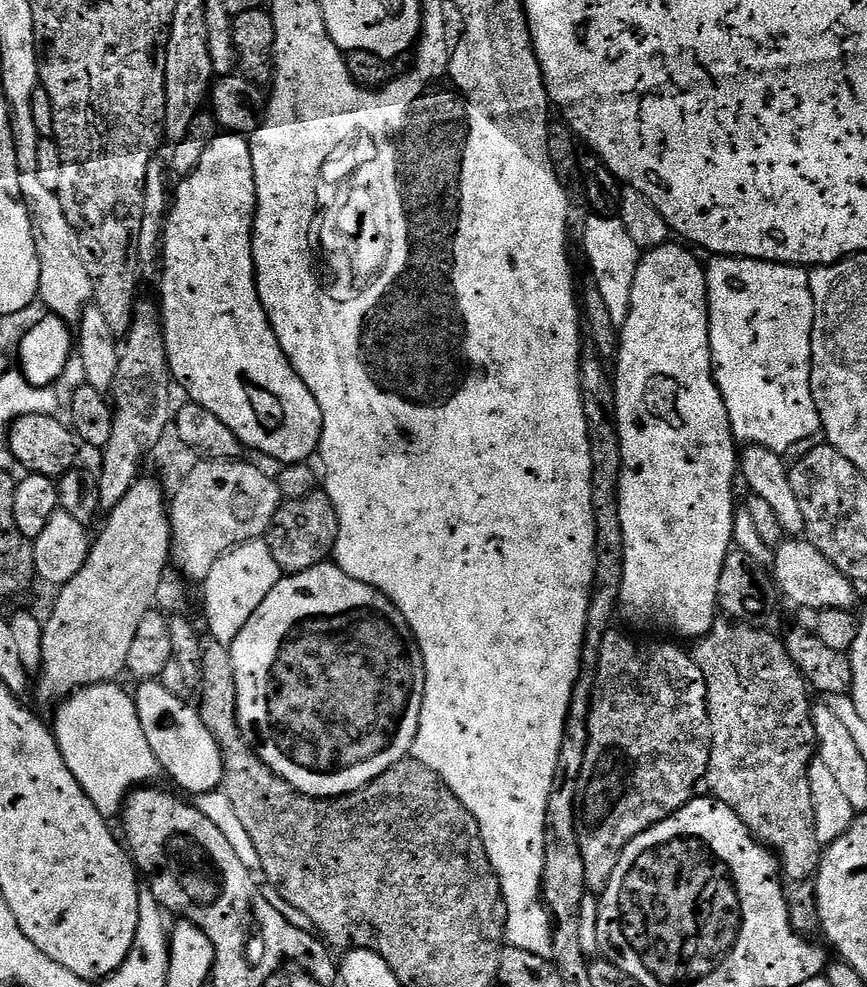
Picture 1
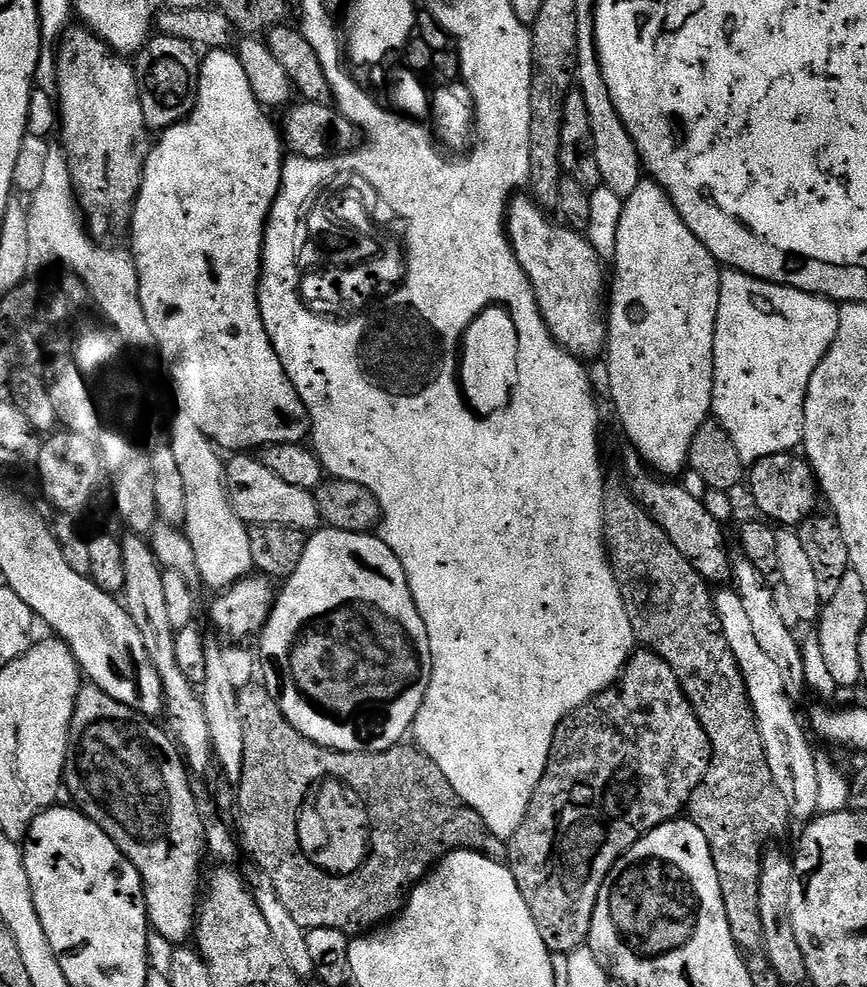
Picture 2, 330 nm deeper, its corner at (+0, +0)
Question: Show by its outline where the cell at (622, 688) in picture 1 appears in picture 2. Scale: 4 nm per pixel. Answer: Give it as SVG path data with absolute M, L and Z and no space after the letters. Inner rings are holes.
M636 650L628 667L620 673L619 680L610 685L605 692L599 692L592 700L588 700L578 710L574 710L558 726L554 734L554 742L550 746L550 758L534 794L530 798L530 806L522 826L507 841L508 855L506 863L514 874L514 882L518 882L518 890L522 898L526 898L526 906L530 906L530 914L534 918L534 926L538 926L538 934L542 934L542 942L546 942L549 952L567 954L576 948L587 945L590 926L594 918L594 906L598 902L598 894L610 874L610 870L637 844L650 830L662 826L668 820L675 820L688 807L688 799L694 790L704 781L706 770L712 761L712 747L706 730L702 730L702 722L698 722L698 714L690 706L674 670L662 657L647 650Z

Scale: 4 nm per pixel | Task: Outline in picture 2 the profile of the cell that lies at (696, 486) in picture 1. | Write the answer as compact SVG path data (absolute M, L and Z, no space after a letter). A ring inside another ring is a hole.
M651 178L641 179L638 190L630 194L623 201L624 209L618 222L618 242L616 243L616 281L610 284L610 303L606 312L608 318L608 388L612 391L612 404L616 407L616 416L628 435L631 447L639 452L640 459L648 465L651 471L664 478L676 478L680 471L688 468L690 446L694 442L694 434L698 434L700 427L709 420L712 411L712 387L714 386L714 334L716 333L716 319L718 318L718 298L720 297L721 265L715 258L690 234L690 226L682 222L682 214L674 206L671 198L664 193L664 187Z

